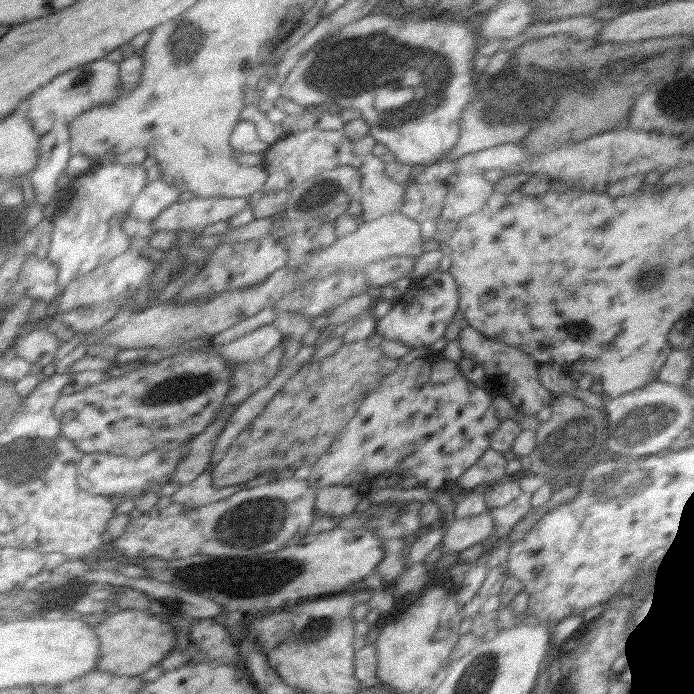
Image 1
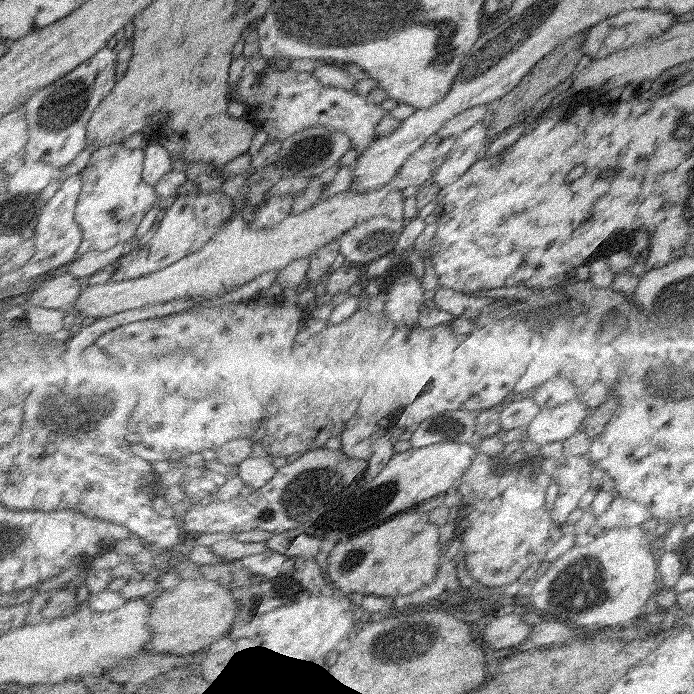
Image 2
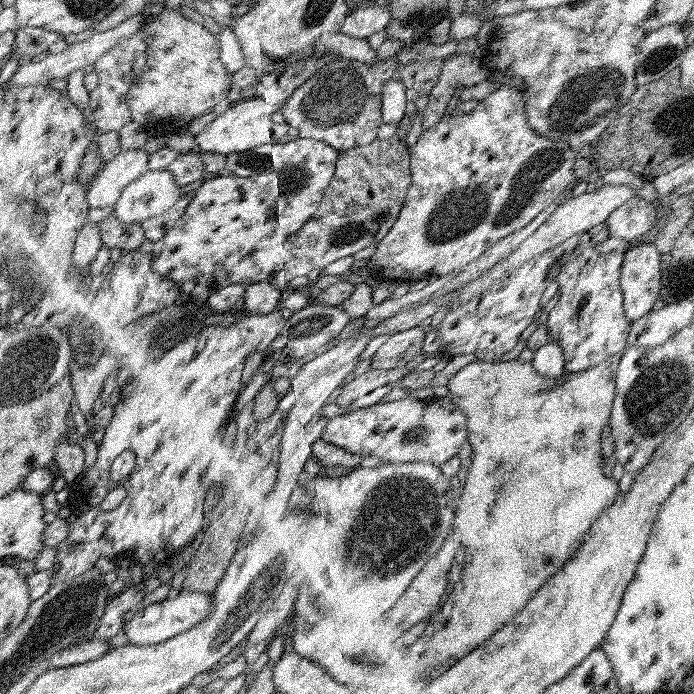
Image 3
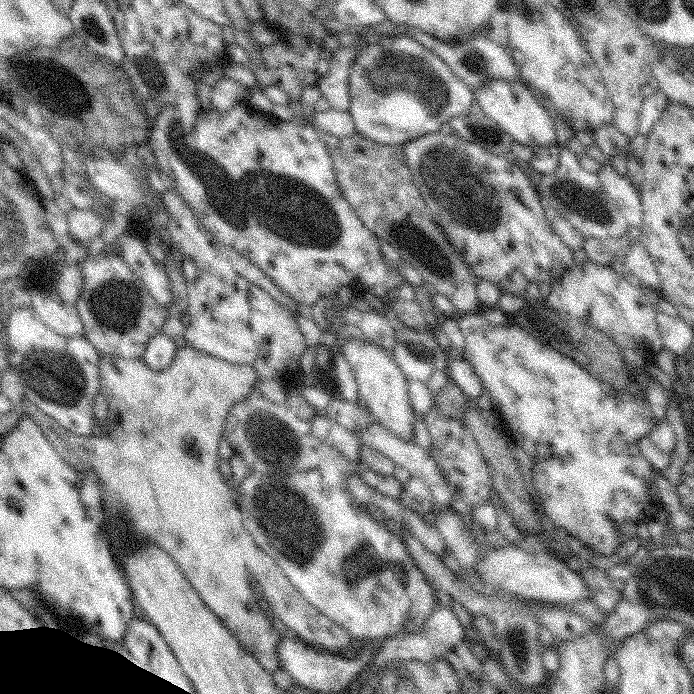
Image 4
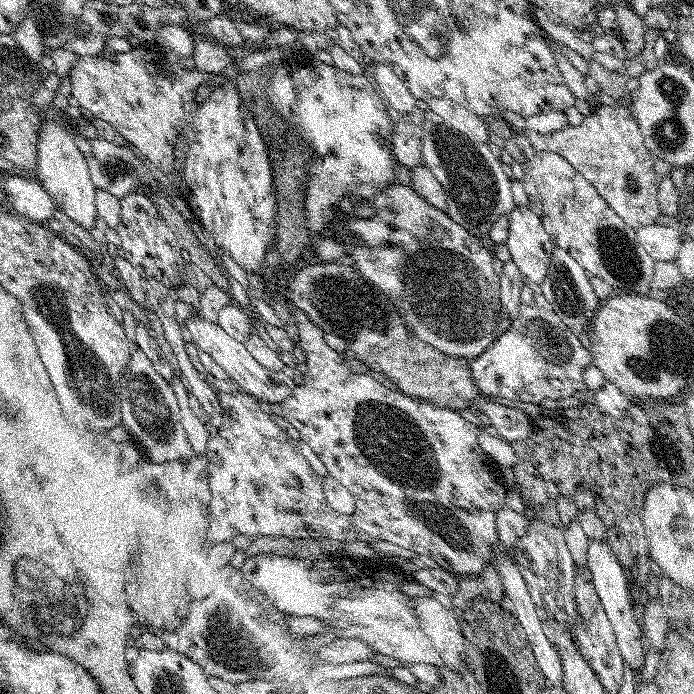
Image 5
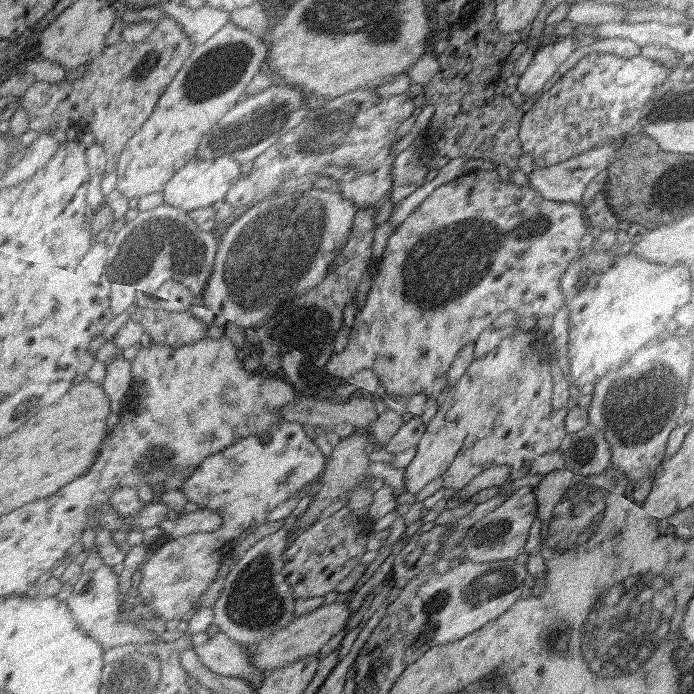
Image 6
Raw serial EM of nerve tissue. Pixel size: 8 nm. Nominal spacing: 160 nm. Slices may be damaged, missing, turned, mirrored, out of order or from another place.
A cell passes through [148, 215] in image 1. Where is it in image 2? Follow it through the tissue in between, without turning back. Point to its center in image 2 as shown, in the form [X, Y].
[156, 162]

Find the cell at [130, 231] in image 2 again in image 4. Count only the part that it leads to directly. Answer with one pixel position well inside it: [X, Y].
[119, 318]

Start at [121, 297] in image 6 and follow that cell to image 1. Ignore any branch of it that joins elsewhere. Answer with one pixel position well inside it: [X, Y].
[457, 534]

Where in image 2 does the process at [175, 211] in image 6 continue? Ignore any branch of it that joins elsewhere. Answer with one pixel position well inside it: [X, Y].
[551, 394]

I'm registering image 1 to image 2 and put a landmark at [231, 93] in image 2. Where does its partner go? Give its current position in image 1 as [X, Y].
[239, 139]

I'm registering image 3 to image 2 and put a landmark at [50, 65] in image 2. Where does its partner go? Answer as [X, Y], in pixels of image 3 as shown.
[674, 439]

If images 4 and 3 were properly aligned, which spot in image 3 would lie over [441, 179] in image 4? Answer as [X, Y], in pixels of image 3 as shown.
[310, 177]

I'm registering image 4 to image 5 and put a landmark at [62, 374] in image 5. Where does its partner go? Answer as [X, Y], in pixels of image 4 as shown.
[273, 549]

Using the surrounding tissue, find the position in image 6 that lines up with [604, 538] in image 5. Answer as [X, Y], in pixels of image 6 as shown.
[519, 71]

